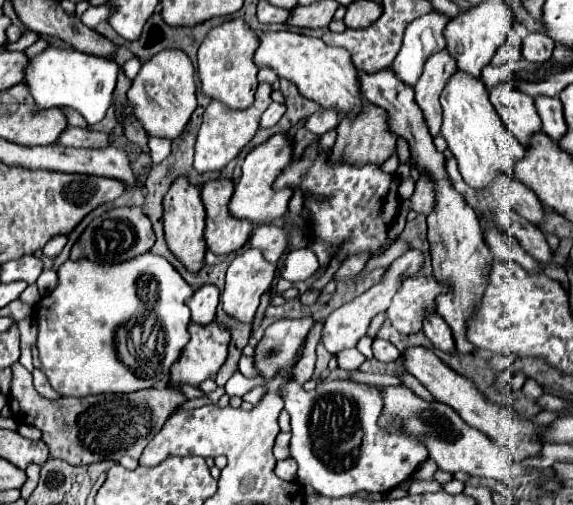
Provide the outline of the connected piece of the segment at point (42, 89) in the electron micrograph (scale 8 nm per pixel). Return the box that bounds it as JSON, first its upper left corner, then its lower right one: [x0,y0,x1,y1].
[25,45,119,125]

